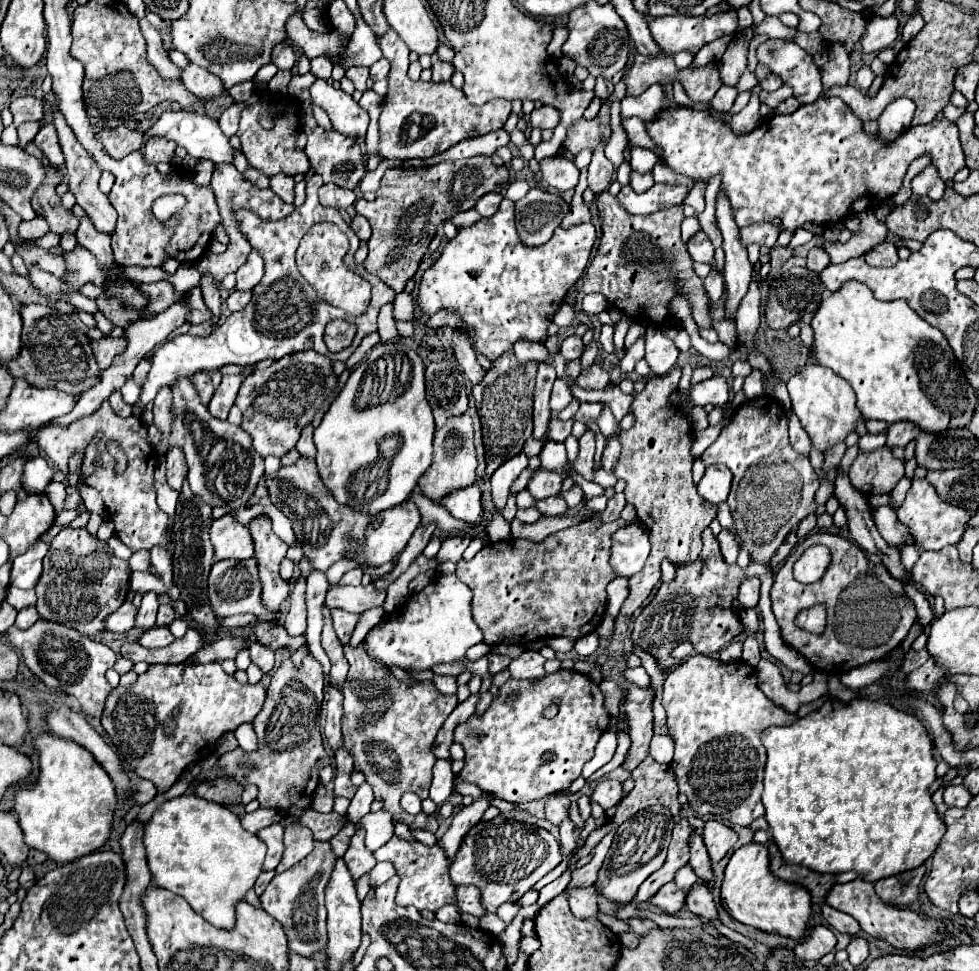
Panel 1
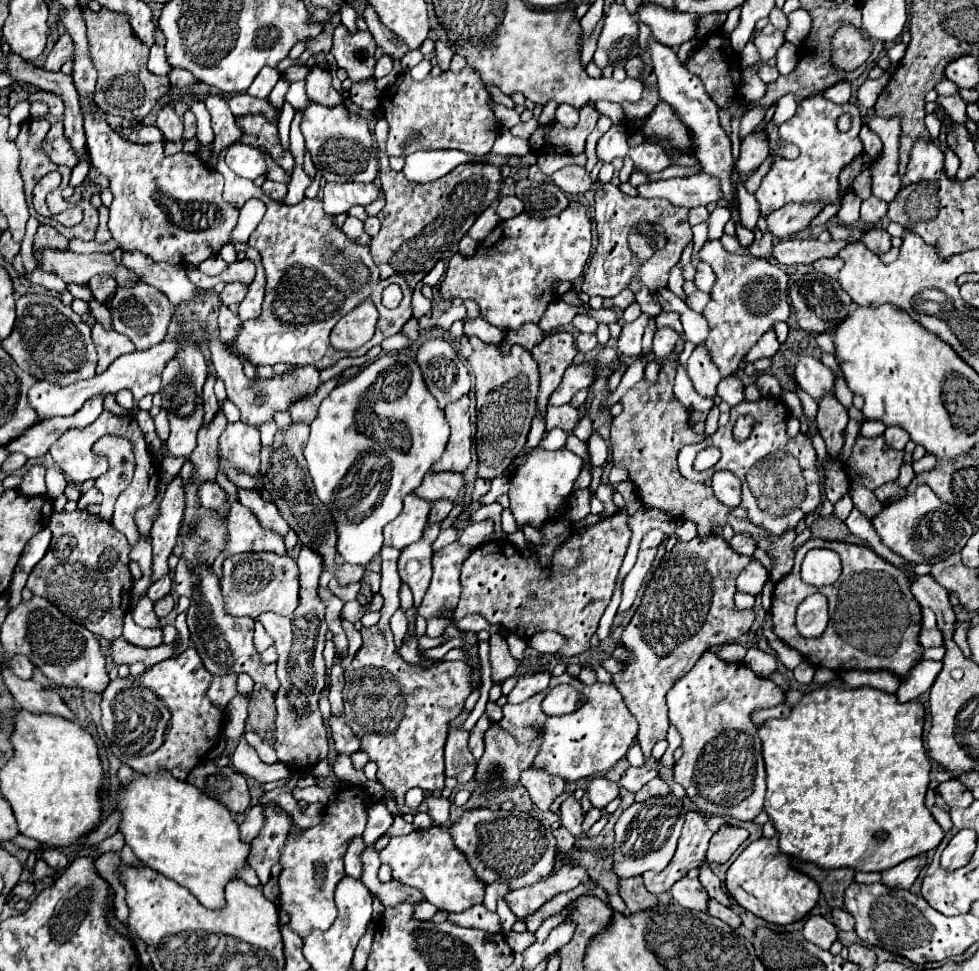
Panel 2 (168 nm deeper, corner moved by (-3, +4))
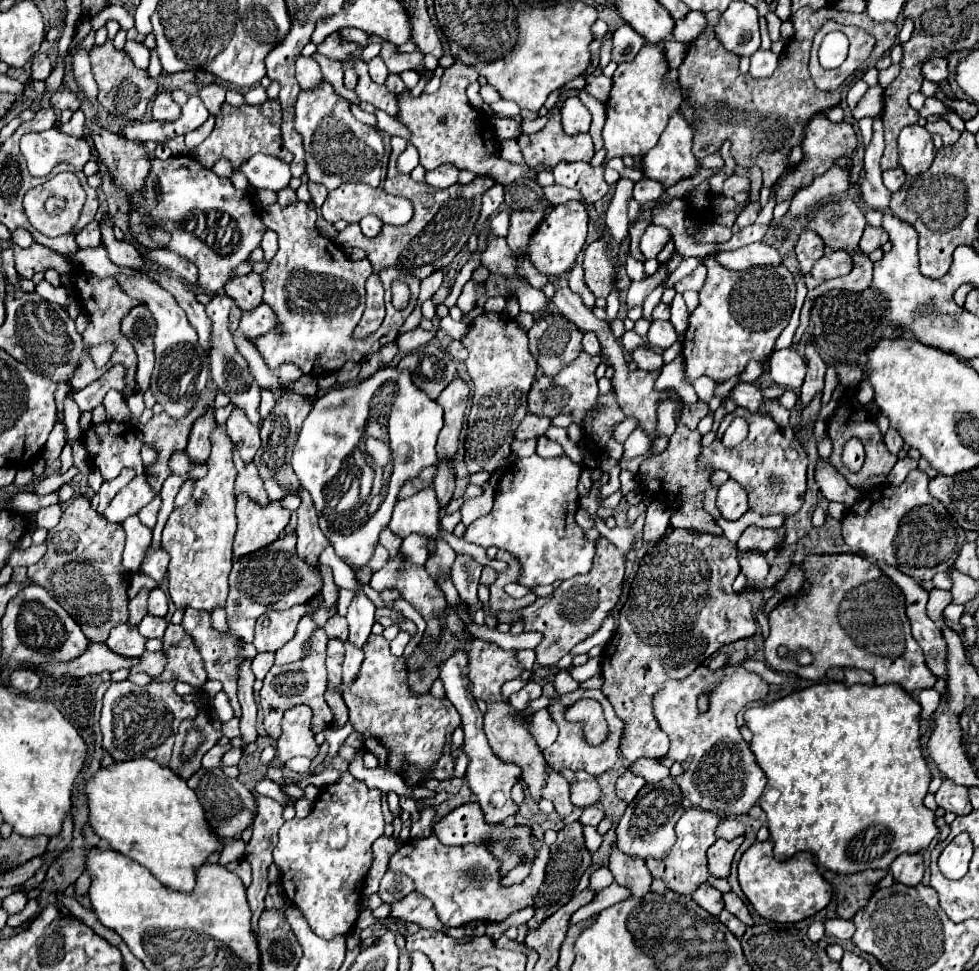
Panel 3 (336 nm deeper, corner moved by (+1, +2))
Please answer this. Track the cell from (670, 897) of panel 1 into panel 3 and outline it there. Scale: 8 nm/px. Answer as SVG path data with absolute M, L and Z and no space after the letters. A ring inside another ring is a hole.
M701 884L693 894L691 898L701 906L705 908L709 914L717 916L721 910L723 910L723 902L721 902L721 892L715 890L713 886L709 884Z

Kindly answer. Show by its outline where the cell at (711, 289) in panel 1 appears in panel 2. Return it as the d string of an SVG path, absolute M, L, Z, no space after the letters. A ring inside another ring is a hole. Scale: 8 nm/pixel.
M703 260L697 264L697 274L695 274L693 282L695 282L697 290L701 290L701 292L709 292L709 288L713 288L713 284L715 284L715 274L713 274L711 266L705 264Z

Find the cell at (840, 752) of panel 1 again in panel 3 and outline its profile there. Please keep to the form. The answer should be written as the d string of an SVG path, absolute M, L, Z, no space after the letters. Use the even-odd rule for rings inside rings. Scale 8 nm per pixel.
M817 682L805 690L793 692L773 704L767 704L763 708L749 708L745 712L745 724L753 732L751 740L751 750L757 758L757 764L767 776L767 786L759 800L759 806L767 814L767 826L775 844L775 858L777 860L787 860L795 852L811 852L817 860L817 866L837 872L837 874L855 874L861 870L885 870L891 866L891 862L899 854L917 854L925 850L931 840L939 834L939 828L935 826L935 814L923 804L923 798L929 790L931 774L927 768L927 762L921 754L921 744L919 744L919 716L921 716L921 704L911 696L901 690L901 686L867 686L867 684L855 684L855 686L845 686L841 682Z

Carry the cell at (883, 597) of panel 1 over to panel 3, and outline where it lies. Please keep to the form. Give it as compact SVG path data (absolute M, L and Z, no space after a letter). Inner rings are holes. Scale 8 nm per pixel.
M807 554L803 560L805 578L811 582L809 590L787 596L777 608L769 612L769 636L765 640L767 664L777 672L791 672L807 680L821 680L829 668L861 668L875 676L877 684L897 684L905 692L915 694L921 688L935 684L933 672L925 664L925 656L911 636L911 620L905 612L905 596L899 586L883 574L883 570L861 554ZM785 646L789 652L785 658L777 654L777 648ZM797 650L809 650L813 662L801 666L797 662Z

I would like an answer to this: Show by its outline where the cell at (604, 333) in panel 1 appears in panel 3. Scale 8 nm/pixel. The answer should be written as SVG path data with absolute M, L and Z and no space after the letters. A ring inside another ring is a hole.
M635 348L631 352L631 360L643 370L661 370L661 366L665 364L659 352L647 350L647 348Z

